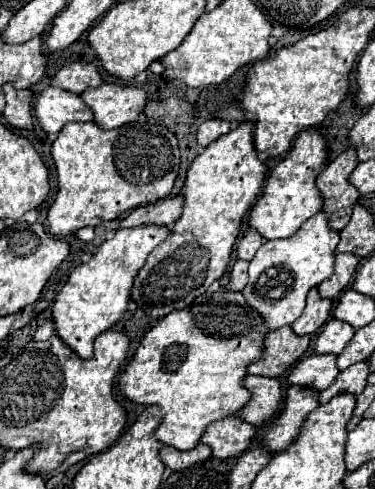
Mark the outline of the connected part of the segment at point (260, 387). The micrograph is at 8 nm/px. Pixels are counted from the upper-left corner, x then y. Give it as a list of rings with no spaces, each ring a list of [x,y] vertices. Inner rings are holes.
[[[247,375],[245,387],[253,391],[253,399],[249,401],[249,405],[245,405],[245,411],[239,413],[241,419],[259,427],[267,425],[277,415],[283,401],[283,389],[279,379]]]

